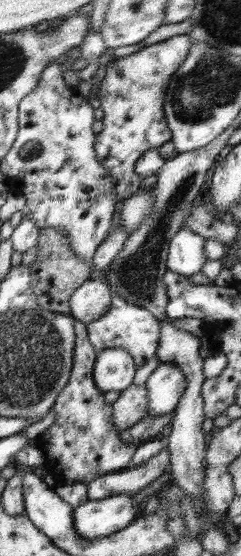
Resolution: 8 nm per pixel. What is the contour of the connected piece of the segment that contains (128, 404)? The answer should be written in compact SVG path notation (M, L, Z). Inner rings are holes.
M131 383L128 387L111 406L111 416L119 432L137 424L147 415L146 386Z

